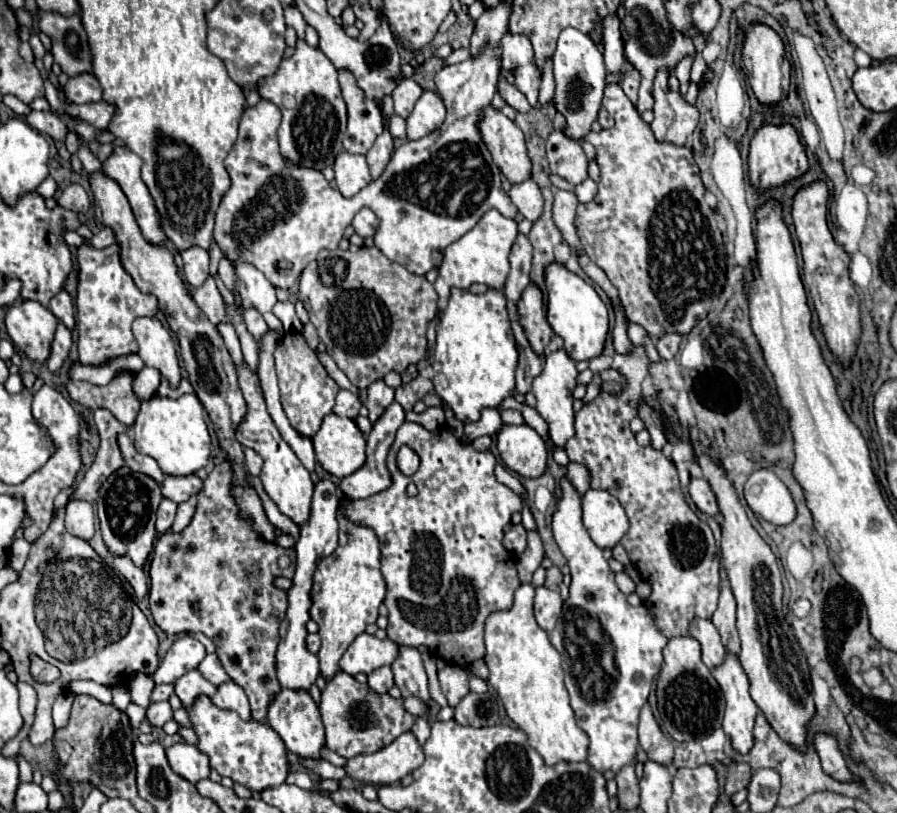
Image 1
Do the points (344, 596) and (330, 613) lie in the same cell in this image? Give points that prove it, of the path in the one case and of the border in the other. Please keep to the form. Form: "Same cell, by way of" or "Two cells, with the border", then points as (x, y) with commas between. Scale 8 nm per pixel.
Same cell, by way of (334, 602)

